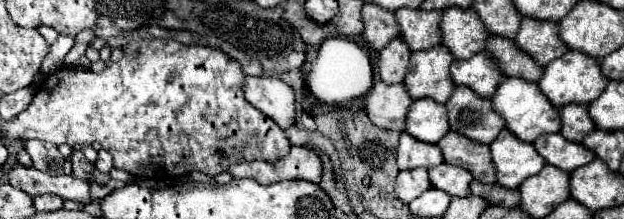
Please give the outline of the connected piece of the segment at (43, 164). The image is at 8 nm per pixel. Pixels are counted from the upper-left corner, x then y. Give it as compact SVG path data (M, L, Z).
M26 140L24 150L30 154L34 168L38 168L38 170L42 170L50 176L62 174L64 158L54 144L48 144L48 142L42 142L42 140Z

